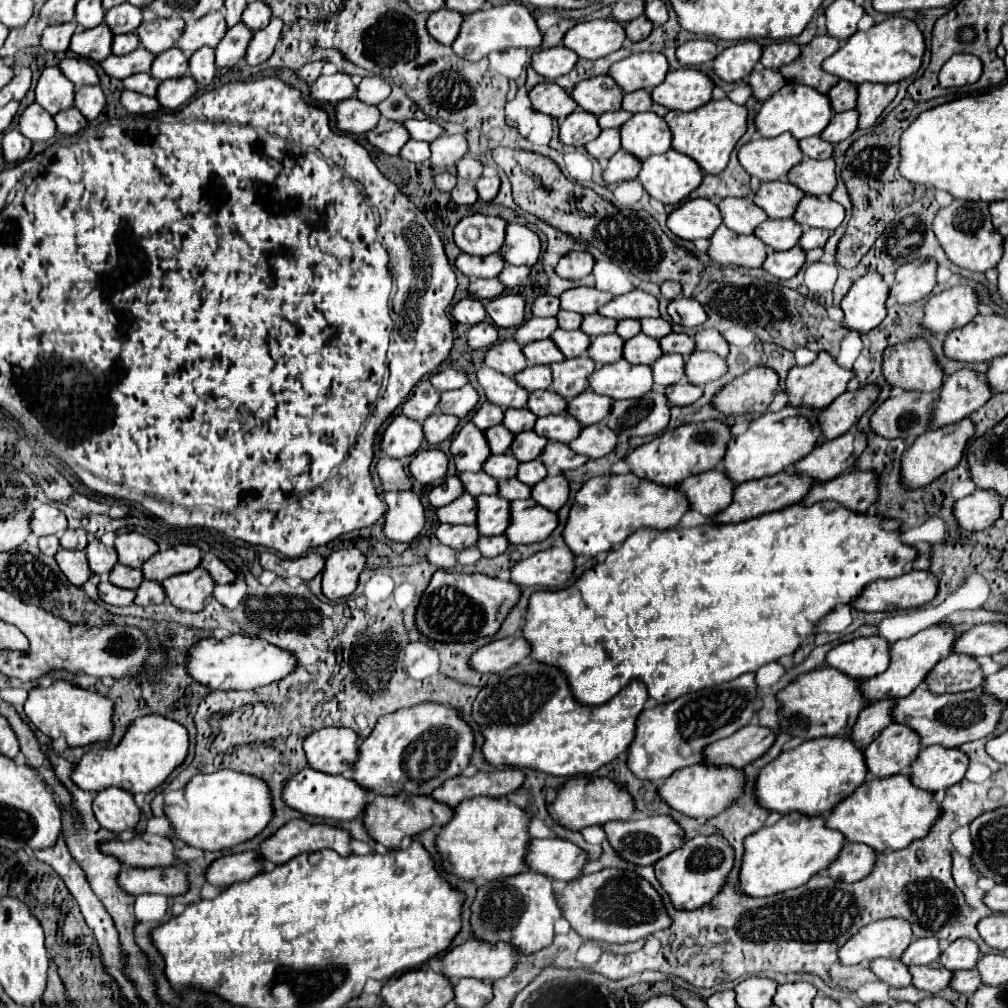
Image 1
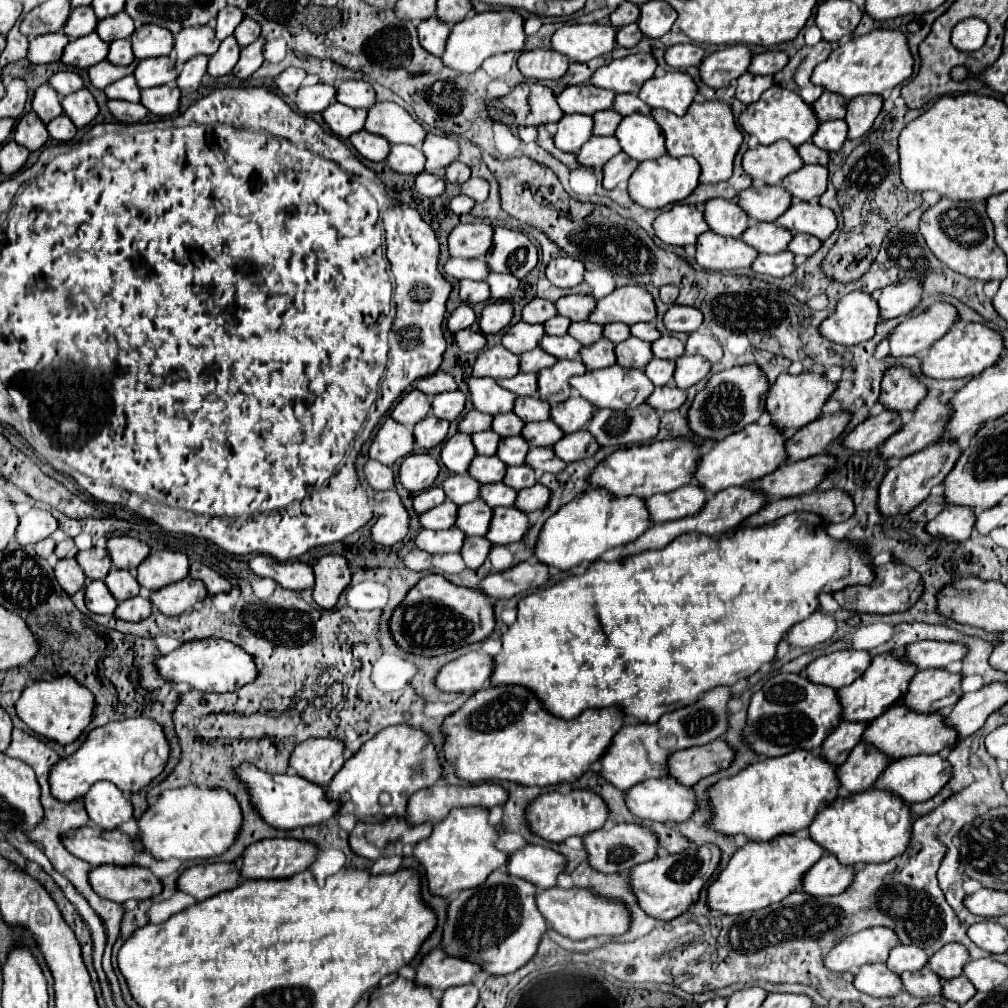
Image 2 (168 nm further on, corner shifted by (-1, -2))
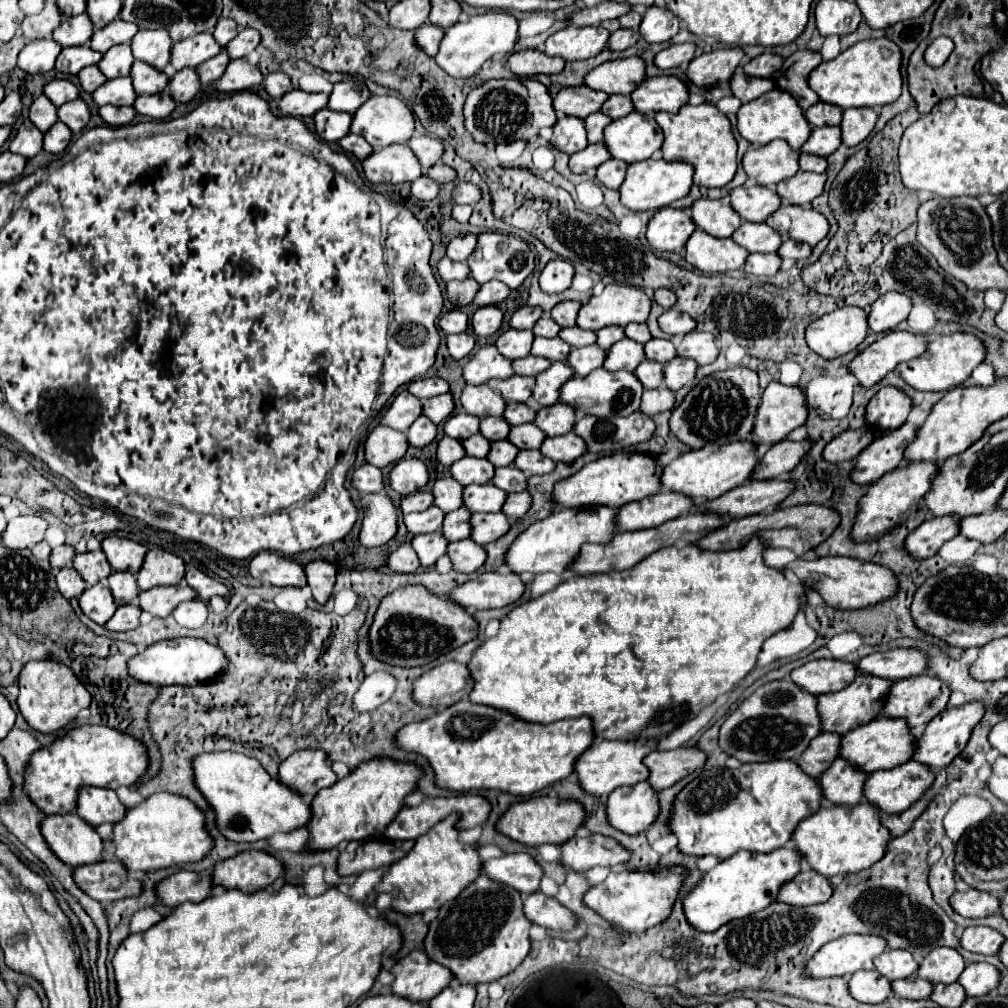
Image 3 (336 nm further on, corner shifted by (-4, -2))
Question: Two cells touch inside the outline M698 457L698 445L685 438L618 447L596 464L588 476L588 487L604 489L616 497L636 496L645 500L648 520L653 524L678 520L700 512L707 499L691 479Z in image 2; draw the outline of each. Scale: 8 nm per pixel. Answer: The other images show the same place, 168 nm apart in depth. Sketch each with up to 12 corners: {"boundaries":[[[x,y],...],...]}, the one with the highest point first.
{"boundaries":[[[685,438],[618,447],[588,487],[646,500],[692,484]],[[694,482],[645,500],[658,524],[697,514],[706,493]]]}

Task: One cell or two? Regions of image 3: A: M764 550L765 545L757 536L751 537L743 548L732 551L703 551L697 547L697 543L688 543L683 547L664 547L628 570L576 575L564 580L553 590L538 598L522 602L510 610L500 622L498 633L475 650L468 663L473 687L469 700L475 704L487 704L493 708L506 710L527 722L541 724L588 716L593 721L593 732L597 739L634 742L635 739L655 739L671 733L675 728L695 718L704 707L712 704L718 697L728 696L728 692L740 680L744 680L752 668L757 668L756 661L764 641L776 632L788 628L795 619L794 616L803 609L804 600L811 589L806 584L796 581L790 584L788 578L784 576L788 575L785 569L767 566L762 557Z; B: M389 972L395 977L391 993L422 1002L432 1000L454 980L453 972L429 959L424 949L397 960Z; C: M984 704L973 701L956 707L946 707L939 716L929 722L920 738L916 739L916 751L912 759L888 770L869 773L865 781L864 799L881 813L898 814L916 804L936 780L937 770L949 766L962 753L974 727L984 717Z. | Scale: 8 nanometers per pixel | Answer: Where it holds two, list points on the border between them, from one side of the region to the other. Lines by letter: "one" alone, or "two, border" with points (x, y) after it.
A: one
B: one
C: two, border (912, 759), (926, 763), (936, 770)

